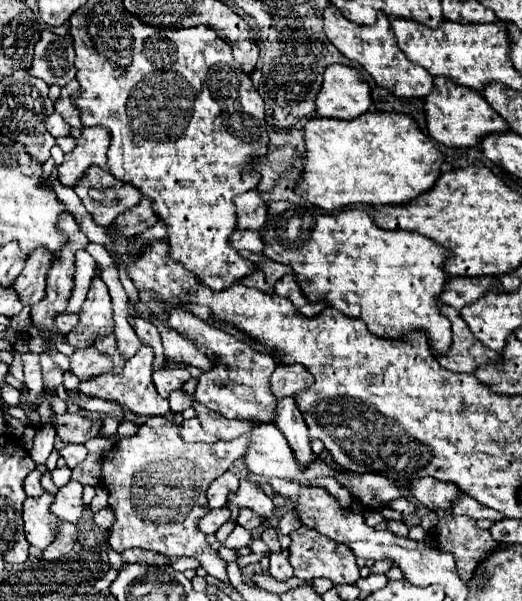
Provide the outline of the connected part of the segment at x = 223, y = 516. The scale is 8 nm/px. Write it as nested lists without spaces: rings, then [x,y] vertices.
[[[224,506],[224,508],[216,508],[216,510],[210,510],[202,520],[200,520],[200,530],[204,534],[214,534],[224,522],[228,522],[230,518],[230,510]]]

